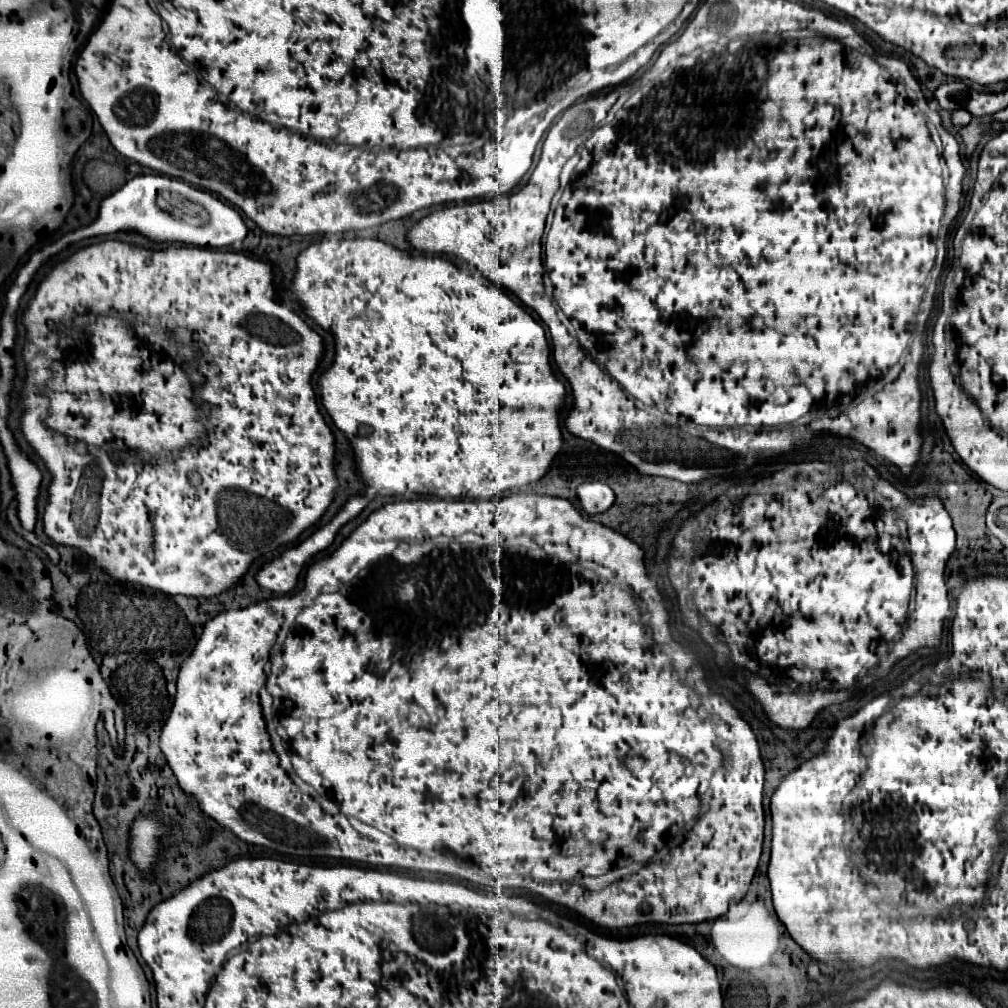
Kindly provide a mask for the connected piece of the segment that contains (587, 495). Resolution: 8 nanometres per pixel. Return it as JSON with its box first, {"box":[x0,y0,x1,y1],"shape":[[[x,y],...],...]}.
{"box":[576,481,614,515],"shape":[[[588,481],[578,485],[576,499],[582,505],[586,515],[598,515],[612,507],[614,503],[614,491],[600,481]]]}

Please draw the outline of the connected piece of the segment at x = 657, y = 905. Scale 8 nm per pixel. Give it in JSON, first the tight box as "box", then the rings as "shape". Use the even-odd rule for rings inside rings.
{"box":[160,491,764,929],"shape":[[[519,491],[519,492],[517,492],[517,493],[514,493],[514,495],[508,495],[508,497],[502,497],[502,499],[472,499],[472,501],[471,501],[471,500],[469,500],[469,499],[462,499],[462,501],[446,501],[446,499],[418,499],[418,501],[396,501],[396,502],[394,502],[394,503],[389,503],[389,504],[387,504],[387,505],[385,505],[385,506],[384,506],[384,507],[382,507],[382,508],[380,508],[380,509],[379,509],[379,510],[377,510],[377,511],[375,511],[375,512],[373,512],[373,513],[372,513],[372,514],[371,514],[371,515],[370,515],[370,516],[369,516],[369,517],[368,517],[368,519],[367,519],[367,520],[366,520],[366,521],[365,521],[365,522],[364,522],[364,523],[362,523],[362,524],[361,524],[361,525],[360,525],[360,526],[358,526],[358,527],[357,527],[357,528],[356,528],[356,530],[355,530],[355,531],[354,531],[354,532],[352,532],[352,533],[351,533],[351,535],[350,535],[350,536],[349,536],[349,537],[348,537],[348,538],[347,538],[347,539],[346,539],[346,540],[344,540],[344,541],[343,541],[343,543],[342,543],[342,544],[341,544],[341,545],[340,545],[340,551],[338,551],[338,557],[328,557],[328,559],[324,559],[324,561],[329,561],[329,562],[321,562],[321,570],[308,570],[308,571],[307,571],[307,575],[306,575],[306,580],[308,580],[308,581],[309,581],[309,583],[307,583],[307,585],[314,585],[314,587],[308,587],[308,589],[310,589],[310,591],[312,591],[312,593],[316,593],[316,597],[312,597],[312,601],[310,601],[310,603],[309,603],[309,606],[310,606],[310,605],[312,605],[312,603],[313,603],[313,601],[314,601],[314,599],[315,599],[315,598],[316,598],[316,601],[314,601],[314,605],[312,605],[312,607],[306,607],[306,609],[304,609],[304,611],[302,611],[302,613],[300,613],[300,615],[298,615],[298,617],[296,617],[296,615],[297,615],[297,614],[299,614],[299,613],[298,613],[298,610],[297,610],[297,609],[295,609],[295,610],[287,610],[287,611],[285,611],[285,613],[284,613],[284,603],[282,603],[282,601],[284,601],[284,599],[270,599],[270,601],[266,601],[266,603],[258,603],[258,605],[252,605],[252,607],[248,607],[248,609],[238,609],[238,611],[224,611],[224,613],[220,613],[220,615],[216,615],[216,617],[214,617],[214,619],[210,619],[210,623],[206,623],[206,627],[204,627],[204,633],[202,633],[202,637],[200,637],[200,639],[198,639],[198,649],[196,649],[196,651],[192,651],[192,655],[190,655],[190,659],[186,659],[186,663],[184,663],[184,665],[182,665],[182,671],[180,671],[180,675],[178,675],[178,683],[176,683],[176,689],[178,689],[178,693],[176,693],[176,701],[174,701],[174,705],[172,705],[172,711],[170,711],[170,717],[168,717],[168,721],[166,721],[166,725],[164,725],[164,727],[162,727],[162,735],[160,735],[160,749],[162,749],[162,753],[164,753],[164,755],[166,755],[166,761],[168,761],[168,765],[170,765],[170,769],[172,769],[172,771],[174,771],[174,775],[176,775],[176,779],[178,779],[178,783],[180,783],[180,787],[182,787],[182,789],[184,789],[184,791],[186,791],[186,793],[190,793],[190,795],[194,795],[194,797],[196,797],[196,799],[198,799],[198,803],[200,803],[200,809],[202,809],[202,811],[204,811],[204,813],[206,813],[206,815],[208,815],[208,817],[212,817],[212,819],[214,819],[214,821],[218,821],[218,823],[220,823],[220,825],[222,825],[222,827],[226,827],[226,829],[230,829],[230,831],[232,831],[232,833],[234,833],[234,835],[238,835],[238,837],[240,837],[240,839],[242,839],[242,841],[246,841],[246,843],[252,843],[252,845],[262,845],[262,847],[268,847],[268,849],[274,849],[274,851],[280,851],[280,853],[286,853],[286,855],[298,855],[298,857],[334,857],[334,859],[348,859],[348,861],[364,861],[364,863],[370,863],[370,865],[384,865],[384,867],[400,867],[400,869],[414,869],[414,871],[430,871],[430,873],[444,873],[444,875],[456,875],[456,877],[460,877],[460,873],[462,873],[462,869],[472,869],[472,871],[474,871],[474,873],[478,873],[478,875],[488,875],[488,877],[494,877],[494,879],[500,879],[500,877],[510,877],[510,875],[522,875],[522,877],[532,877],[532,879],[562,879],[562,883],[542,883],[542,885],[544,885],[544,887],[542,887],[542,889],[540,889],[540,895],[542,895],[542,897],[544,897],[544,899],[562,899],[562,905],[564,905],[564,907],[568,907],[568,909],[572,909],[572,911],[576,911],[576,913],[578,913],[578,914],[580,914],[580,915],[581,915],[581,916],[582,916],[582,917],[583,917],[583,918],[585,918],[585,919],[586,919],[586,920],[588,920],[588,921],[590,921],[590,922],[592,922],[592,923],[598,923],[598,925],[602,925],[602,927],[610,927],[610,929],[620,929],[620,927],[626,927],[626,925],[628,925],[628,927],[630,927],[630,925],[638,925],[638,923],[672,923],[672,925],[678,925],[678,923],[702,923],[702,921],[706,921],[706,919],[716,919],[716,917],[720,917],[720,915],[724,915],[724,913],[726,913],[726,911],[728,911],[728,907],[730,907],[730,905],[732,905],[732,903],[738,903],[738,901],[740,901],[740,899],[742,899],[742,897],[744,897],[744,895],[746,895],[746,891],[748,891],[748,887],[750,887],[750,881],[752,881],[752,877],[754,877],[754,871],[756,871],[756,867],[758,867],[758,859],[760,859],[760,853],[762,853],[762,839],[764,839],[764,811],[762,811],[762,783],[764,783],[764,765],[762,765],[762,759],[760,759],[760,749],[758,749],[758,741],[756,741],[756,737],[754,737],[754,733],[752,733],[752,729],[750,729],[750,727],[748,727],[748,723],[746,723],[746,721],[742,721],[742,719],[740,719],[740,715],[738,715],[738,711],[736,711],[736,709],[734,709],[734,706],[733,706],[733,704],[732,704],[732,703],[731,703],[731,702],[730,702],[730,701],[729,701],[729,700],[728,700],[728,699],[727,699],[727,697],[726,697],[726,696],[724,696],[724,695],[723,695],[723,694],[722,694],[722,693],[720,693],[720,692],[716,692],[716,691],[712,691],[712,690],[711,690],[711,689],[710,689],[710,687],[709,687],[709,684],[708,684],[708,676],[707,676],[707,672],[706,672],[706,670],[704,670],[704,669],[703,669],[703,668],[702,668],[702,667],[701,667],[701,666],[700,666],[700,665],[699,665],[699,657],[698,657],[698,655],[697,655],[697,654],[696,654],[696,653],[695,653],[695,652],[693,652],[693,651],[692,651],[692,650],[691,650],[691,649],[690,649],[690,648],[689,648],[689,647],[686,647],[686,646],[684,646],[684,645],[682,645],[682,644],[680,644],[680,643],[678,643],[678,642],[676,642],[676,641],[675,641],[675,640],[674,640],[674,639],[673,639],[673,638],[672,638],[672,631],[671,631],[671,621],[670,621],[670,619],[671,619],[671,615],[670,615],[670,613],[669,613],[669,611],[668,611],[668,609],[667,609],[667,607],[666,607],[666,602],[665,602],[665,598],[664,598],[664,597],[663,597],[663,596],[662,596],[662,597],[661,597],[661,594],[660,594],[660,592],[659,592],[659,591],[658,591],[658,589],[657,589],[657,586],[656,586],[656,583],[655,583],[655,581],[653,581],[653,580],[652,580],[652,579],[651,579],[651,578],[650,578],[650,577],[649,577],[649,575],[648,575],[648,574],[647,574],[647,572],[646,572],[646,569],[645,569],[645,565],[644,565],[644,550],[643,550],[643,549],[640,549],[640,547],[638,547],[638,545],[636,545],[636,543],[632,543],[632,541],[630,541],[630,539],[628,539],[628,537],[624,537],[624,535],[620,535],[620,533],[614,533],[614,531],[612,531],[612,529],[608,529],[608,527],[604,527],[604,525],[600,525],[600,523],[596,523],[596,521],[590,521],[590,519],[584,519],[584,517],[582,517],[582,515],[580,515],[580,511],[578,511],[578,509],[576,509],[576,507],[574,507],[574,505],[572,505],[572,503],[570,503],[570,501],[566,501],[566,499],[558,499],[558,497],[548,497],[548,495],[526,495],[526,493],[523,493],[523,492],[522,492],[522,491]],[[402,542],[407,542],[407,543],[409,543],[409,544],[416,544],[416,545],[419,545],[419,546],[421,546],[421,548],[422,548],[422,557],[420,557],[420,559],[418,559],[418,561],[416,561],[416,563],[414,563],[414,565],[402,565],[402,563],[398,563],[398,561],[396,561],[396,559],[394,559],[394,557],[390,557],[390,555],[391,555],[391,554],[392,554],[392,552],[393,552],[393,551],[394,551],[394,550],[395,550],[395,548],[396,548],[396,547],[397,547],[397,546],[398,546],[398,545],[399,545],[399,544],[400,544],[400,543],[402,543]],[[554,543],[562,543],[562,545],[568,545],[568,547],[570,547],[570,549],[578,549],[578,557],[576,557],[576,555],[570,555],[570,551],[566,551],[566,547],[554,547]],[[578,559],[584,559],[584,561],[594,561],[594,563],[600,563],[600,565],[604,565],[604,567],[608,567],[608,569],[610,569],[610,571],[612,571],[612,573],[614,573],[614,575],[616,575],[616,576],[617,576],[617,578],[618,578],[618,582],[619,582],[619,585],[621,585],[621,586],[623,586],[623,585],[624,585],[624,584],[626,584],[626,585],[627,585],[627,587],[629,587],[629,588],[630,588],[630,589],[631,589],[631,590],[632,590],[632,591],[633,591],[633,593],[634,593],[634,594],[635,594],[635,595],[636,595],[636,596],[638,596],[638,597],[639,597],[639,598],[640,598],[640,600],[641,600],[641,606],[642,606],[642,608],[643,608],[643,609],[644,609],[644,610],[645,610],[645,611],[646,611],[646,612],[647,612],[647,614],[645,614],[645,616],[649,616],[649,617],[650,617],[650,622],[649,622],[649,624],[648,624],[648,628],[650,628],[650,629],[649,629],[649,630],[650,630],[650,632],[651,632],[651,633],[652,633],[652,635],[650,635],[650,633],[648,633],[648,629],[646,629],[646,625],[644,625],[644,623],[642,623],[642,621],[640,621],[640,611],[638,611],[638,605],[636,605],[636,601],[634,601],[634,597],[632,597],[632,595],[630,595],[630,593],[626,593],[626,591],[622,591],[622,589],[620,589],[620,587],[616,587],[616,585],[614,585],[614,583],[602,583],[602,581],[598,581],[598,579],[596,579],[596,575],[594,575],[594,573],[590,573],[590,571],[586,571],[586,569],[582,569],[582,567],[580,567],[580,565],[578,565]],[[282,643],[284,643],[284,647],[282,647],[282,649],[280,649],[280,651],[278,651],[278,653],[274,653],[274,655],[272,655],[272,675],[270,675],[270,677],[268,677],[268,690],[267,690],[267,688],[266,688],[266,687],[265,687],[265,686],[264,686],[264,683],[266,683],[266,675],[269,675],[269,674],[270,674],[270,670],[271,670],[271,669],[270,669],[270,665],[271,665],[271,664],[270,664],[270,651],[272,651],[272,647],[274,647],[274,650],[276,650],[276,649],[279,649],[279,648],[280,648],[280,646],[281,646],[281,645],[282,645]],[[672,666],[673,666],[673,667],[674,667],[674,668],[675,668],[675,669],[676,669],[676,670],[677,670],[677,671],[678,671],[678,672],[680,672],[680,673],[683,673],[683,674],[684,674],[684,675],[685,675],[685,679],[686,679],[686,681],[687,681],[687,683],[688,683],[688,684],[689,684],[689,685],[686,685],[686,681],[684,681],[684,679],[682,679],[682,677],[680,677],[680,675],[678,675],[678,673],[676,673],[676,671],[674,671],[674,669],[672,669]],[[268,691],[270,691],[270,693],[272,693],[272,697],[274,697],[274,711],[276,711],[276,719],[278,719],[278,725],[276,725],[276,726],[275,726],[275,724],[272,724],[272,721],[273,721],[273,719],[274,719],[274,717],[275,717],[275,713],[274,713],[274,711],[273,711],[273,707],[272,707],[272,702],[273,702],[273,699],[272,699],[272,697],[271,697],[271,695],[270,695],[270,693],[269,693],[269,692],[268,692]],[[714,711],[716,711],[716,715],[718,715],[718,717],[720,717],[720,721],[722,721],[722,723],[724,723],[724,725],[726,725],[726,731],[730,731],[730,737],[732,737],[732,739],[730,739],[730,745],[728,745],[728,737],[726,737],[726,731],[724,731],[724,727],[722,727],[722,729],[718,729],[718,733],[716,733],[716,727],[714,727],[714,723],[716,723],[716,721],[714,721],[714,715],[712,715],[712,713],[714,713]],[[290,757],[292,757],[292,763],[294,763],[294,769],[296,769],[296,773],[298,773],[298,775],[300,775],[300,777],[302,777],[302,779],[304,779],[304,781],[306,781],[306,783],[308,783],[308,785],[312,785],[312,787],[314,787],[314,790],[313,790],[313,791],[314,791],[314,792],[316,792],[316,793],[317,793],[317,794],[319,794],[319,795],[321,795],[321,796],[327,796],[327,797],[329,797],[329,798],[330,798],[330,799],[332,799],[332,801],[334,801],[334,803],[338,803],[338,805],[339,805],[339,808],[340,808],[340,813],[339,813],[339,814],[340,814],[340,815],[339,815],[339,814],[336,814],[336,815],[332,815],[332,814],[330,814],[330,813],[326,813],[326,811],[324,811],[324,809],[322,809],[322,807],[320,807],[320,805],[318,805],[318,803],[316,803],[316,801],[314,801],[314,799],[312,799],[312,797],[308,797],[308,795],[306,795],[306,793],[302,793],[302,791],[300,791],[300,789],[298,789],[298,787],[296,787],[296,785],[297,785],[297,786],[298,786],[298,776],[297,776],[297,775],[296,775],[296,774],[294,774],[294,771],[293,771],[293,768],[292,768],[292,763],[291,763],[291,758],[290,758]],[[724,759],[728,759],[728,767],[724,767],[724,763],[722,763],[722,761],[724,761]],[[723,777],[724,777],[724,779],[726,779],[726,791],[724,791],[724,793],[722,793],[722,795],[720,795],[720,799],[718,799],[718,801],[716,801],[716,803],[710,803],[710,807],[708,807],[708,809],[702,809],[702,807],[700,807],[700,805],[698,805],[698,799],[700,799],[700,791],[702,791],[702,789],[704,789],[704,787],[706,787],[706,785],[708,785],[708,783],[710,783],[710,784],[711,784],[711,785],[713,785],[713,784],[716,784],[716,783],[720,783],[720,782],[721,782],[721,780],[722,780],[722,779],[723,779]],[[628,865],[640,865],[640,869],[638,869],[638,873],[626,873],[626,875],[620,875],[620,877],[618,877],[618,879],[616,879],[616,881],[614,881],[614,883],[610,883],[610,885],[608,885],[608,887],[602,887],[602,889],[600,889],[600,887],[590,887],[590,883],[594,883],[594,881],[596,881],[596,879],[600,879],[600,877],[606,877],[606,875],[608,875],[608,873],[614,873],[614,871],[620,871],[620,869],[622,869],[622,867],[628,867]]]}

